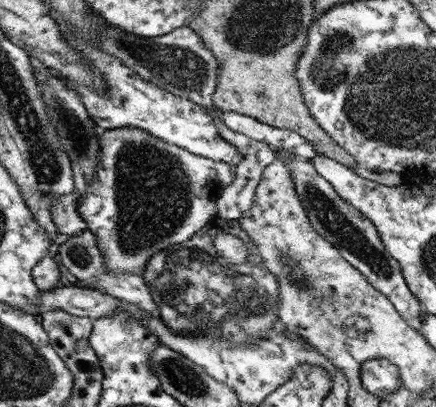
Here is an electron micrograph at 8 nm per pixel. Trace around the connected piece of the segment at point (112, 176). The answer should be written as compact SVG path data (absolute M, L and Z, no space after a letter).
M124 126L99 131L98 141L102 153L99 154L96 180L86 181L86 190L80 194L76 210L80 218L87 222L87 229L96 237L108 274L133 274L135 270L146 267L152 255L191 240L217 216L217 200L236 177L231 164L187 152L151 136L141 128Z

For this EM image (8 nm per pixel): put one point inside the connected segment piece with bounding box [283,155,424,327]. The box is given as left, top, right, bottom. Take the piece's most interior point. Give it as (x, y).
(356, 238)

